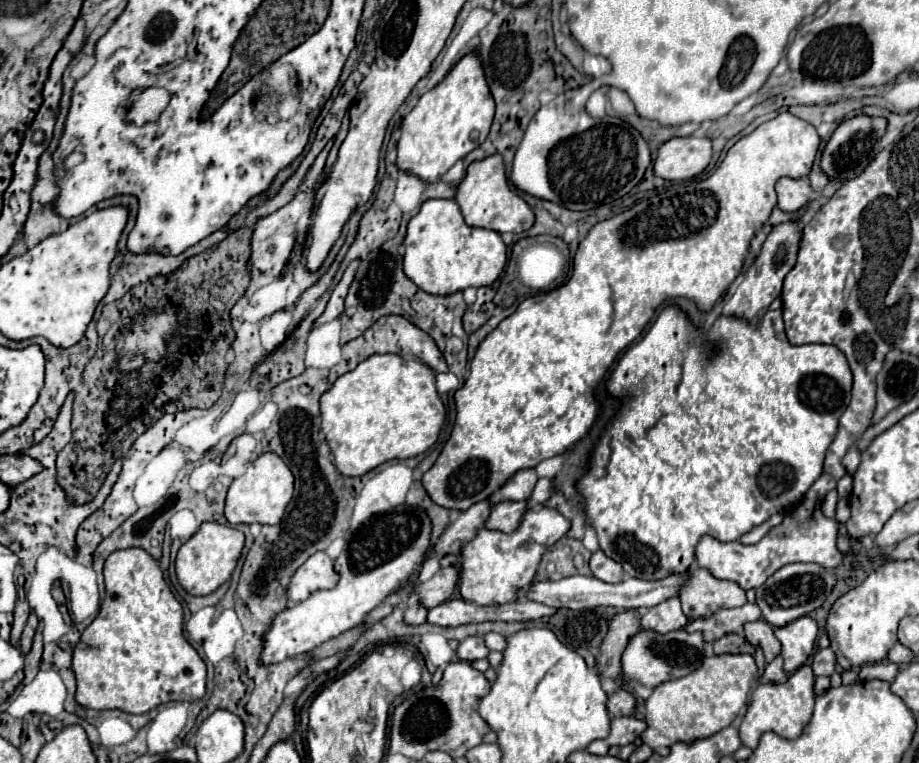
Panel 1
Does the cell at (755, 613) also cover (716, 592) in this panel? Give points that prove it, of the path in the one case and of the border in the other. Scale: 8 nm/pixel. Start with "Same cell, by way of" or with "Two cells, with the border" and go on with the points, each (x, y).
Two cells, with the border (689, 620), (712, 616), (714, 613), (716, 613), (716, 611), (719, 611), (723, 608), (742, 607), (742, 605), (745, 605), (747, 602)

